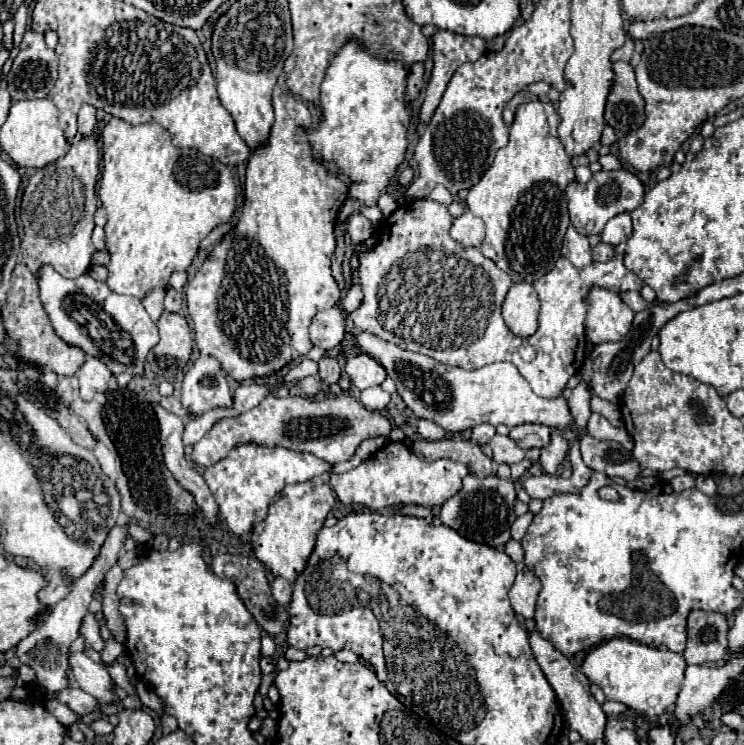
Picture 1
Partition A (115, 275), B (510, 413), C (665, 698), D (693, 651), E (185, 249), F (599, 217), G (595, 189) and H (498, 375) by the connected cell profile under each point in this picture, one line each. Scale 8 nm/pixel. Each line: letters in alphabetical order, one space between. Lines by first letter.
A E
B H
C
D
F G

